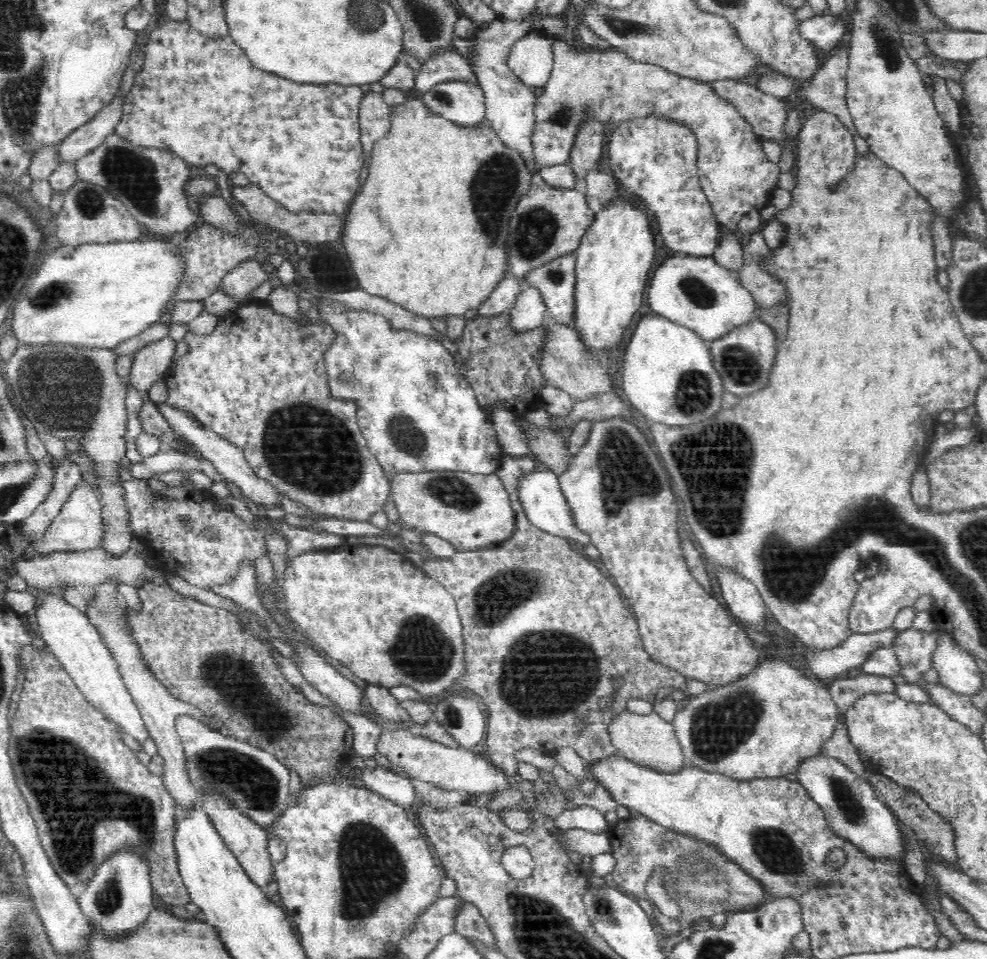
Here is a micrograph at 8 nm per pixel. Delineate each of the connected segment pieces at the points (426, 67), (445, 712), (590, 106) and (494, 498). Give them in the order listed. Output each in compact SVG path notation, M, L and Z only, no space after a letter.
M443 50L427 61L422 61L415 78L414 88L420 92L430 90L440 82L449 80L464 80L477 83L477 76L466 57L456 50Z
M465 693L462 696L446 694L448 698L436 704L433 718L442 725L459 746L471 749L482 743L486 732L486 718L482 714L480 700Z
M555 38L551 77L543 86L542 95L535 109L533 155L539 168L568 162L580 122L589 115L591 118L598 118L604 125L652 115L687 123L687 126L694 131L697 140L699 183L707 195L708 202L711 203L716 220L730 231L737 230L741 217L767 206L770 203L772 190L775 190L779 184L779 175L782 173L778 163L768 160L762 151L762 138L754 133L748 121L738 113L732 102L712 92L710 83L674 74L658 65L632 60L616 47L611 46L607 50L579 50L568 45L566 41Z
M462 471L400 472L391 481L392 500L398 506L399 518L410 528L448 540L456 551L490 548L508 540L516 530L516 517L500 477Z

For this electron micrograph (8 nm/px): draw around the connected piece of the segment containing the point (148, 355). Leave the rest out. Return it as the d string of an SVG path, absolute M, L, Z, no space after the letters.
M168 336L131 354L134 362L129 368L128 386L137 390L147 405L150 405L148 397L150 386L166 376L175 350L176 342Z

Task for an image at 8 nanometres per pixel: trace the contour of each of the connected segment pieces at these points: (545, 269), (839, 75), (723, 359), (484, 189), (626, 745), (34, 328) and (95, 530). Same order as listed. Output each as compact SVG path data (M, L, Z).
M575 251L560 256L530 270L519 278L520 290L536 288L545 303L548 317L560 325L572 327L576 310L574 290L576 286Z
M836 50L831 57L827 58L824 66L816 71L810 82L796 82L796 87L798 87L796 92L799 91L800 96L804 96L808 103L818 109L837 116L854 136L856 151L864 154L864 150L869 150L869 146L858 134L845 99L848 57L848 50Z
M758 319L748 322L747 325L718 338L716 342L709 342L708 346L711 349L712 363L715 364L716 373L720 376L726 391L741 398L767 388L772 366L775 365L778 343L776 332L765 322Z
M410 98L400 106L392 106L391 110L390 130L384 138L374 143L367 162L368 176L360 194L354 197L354 202L344 217L342 240L346 246L346 254L358 279L359 288L373 297L384 298L385 301L392 302L420 317L442 318L446 314L460 316L470 308L480 308L491 297L492 290L503 280L508 269L505 249L508 221L520 198L530 190L533 173L524 164L520 153L508 148L496 137L496 131L488 119L484 119L483 124L476 129L460 128L460 125L453 124L452 121L444 120L444 117L438 117L430 112L420 98Z
M621 711L608 724L608 732L616 750L628 760L639 763L640 766L651 767L658 771L678 771L686 766L682 747L672 723L661 718L654 711L650 714Z
M144 233L138 241L132 242L115 242L106 245L87 244L82 246L61 245L51 248L44 262L36 269L36 274L32 275L28 286L24 287L22 298L18 299L16 307L13 308L14 320L12 320L12 330L16 334L16 338L22 342L22 345L72 345L75 347L91 347L100 349L112 349L118 347L122 342L130 338L139 336L144 330L157 324L161 318L161 314L165 312L165 307L173 302L172 294L176 294L176 286L180 286L181 275L184 274L184 257L177 256L176 242L165 240L164 237L152 236L152 234Z
M80 479L72 494L62 506L60 514L52 520L52 524L46 530L46 534L39 541L31 543L20 559L29 559L40 554L50 554L56 551L78 551L98 549L101 539L104 538L104 521L101 520L101 504L97 491L94 491L89 484Z

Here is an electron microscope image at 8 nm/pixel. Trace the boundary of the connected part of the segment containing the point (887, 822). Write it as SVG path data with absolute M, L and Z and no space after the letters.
M822 753L804 760L791 778L802 784L812 800L817 802L832 832L848 840L861 853L876 857L876 860L884 861L890 856L902 860L904 854L900 826L886 804L882 804L882 800L876 800L878 796L874 796L874 788L866 778L857 777L848 766Z

